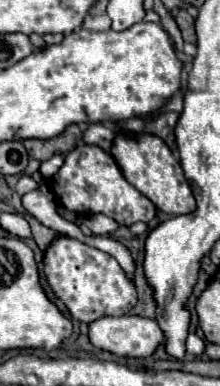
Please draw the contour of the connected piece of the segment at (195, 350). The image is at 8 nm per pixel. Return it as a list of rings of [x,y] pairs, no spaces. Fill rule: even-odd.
[[[188,334],[186,352],[192,354],[192,356],[202,356],[204,354],[204,342],[198,338],[198,334]]]

